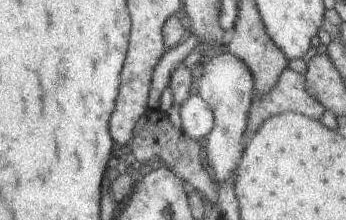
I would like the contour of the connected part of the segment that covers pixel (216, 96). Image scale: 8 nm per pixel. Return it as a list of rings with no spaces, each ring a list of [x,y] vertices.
[[[230,52],[211,56],[197,72],[197,95],[208,104],[213,114],[213,127],[206,138],[204,155],[214,171],[216,183],[230,180],[237,171],[247,141],[246,120],[255,94],[254,78],[246,64]]]

